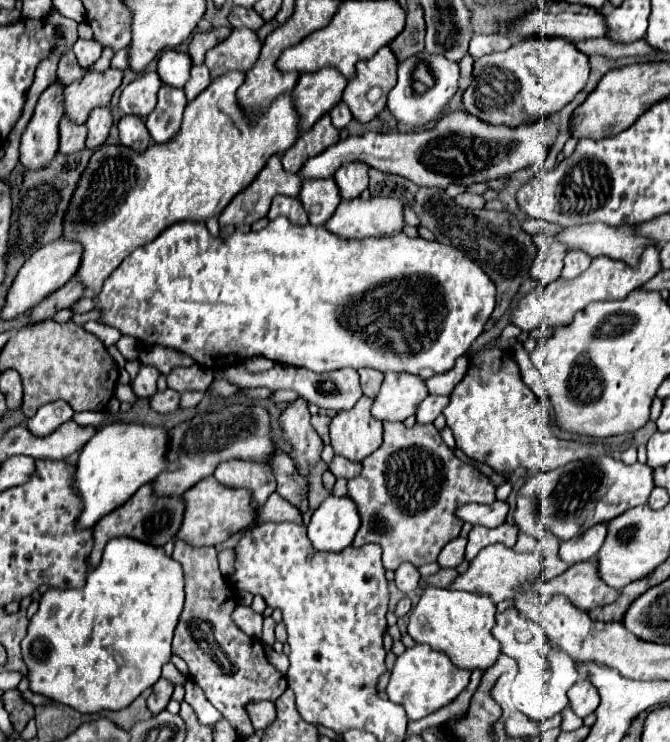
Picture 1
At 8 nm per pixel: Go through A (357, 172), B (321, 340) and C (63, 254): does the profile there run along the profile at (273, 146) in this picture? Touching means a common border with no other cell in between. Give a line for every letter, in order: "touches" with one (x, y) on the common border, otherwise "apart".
A: apart
B: touches (144, 245)
C: touches (82, 252)

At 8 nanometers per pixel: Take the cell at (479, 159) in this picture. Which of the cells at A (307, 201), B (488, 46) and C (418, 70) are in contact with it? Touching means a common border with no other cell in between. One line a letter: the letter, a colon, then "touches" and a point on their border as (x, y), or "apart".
A: touches (318, 177)
B: apart
C: touches (433, 124)

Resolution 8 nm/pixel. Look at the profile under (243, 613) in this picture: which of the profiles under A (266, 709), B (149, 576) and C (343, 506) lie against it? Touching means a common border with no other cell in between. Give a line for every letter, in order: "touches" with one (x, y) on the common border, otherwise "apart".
A: apart
B: apart
C: apart

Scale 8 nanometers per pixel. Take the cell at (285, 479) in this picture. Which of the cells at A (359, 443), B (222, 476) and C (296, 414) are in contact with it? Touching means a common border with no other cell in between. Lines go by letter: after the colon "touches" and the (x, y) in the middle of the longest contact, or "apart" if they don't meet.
A: apart
B: touches (274, 476)
C: touches (297, 468)

